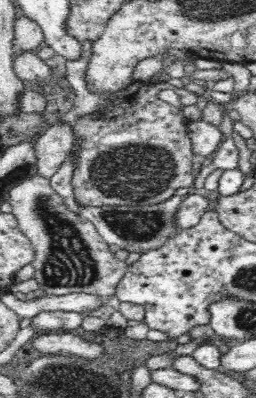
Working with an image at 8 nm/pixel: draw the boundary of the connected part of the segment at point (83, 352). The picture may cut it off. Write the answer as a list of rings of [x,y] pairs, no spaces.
[[[64,331],[60,334],[46,333],[39,335],[33,339],[32,346],[38,350],[39,354],[55,354],[57,356],[74,354],[90,361],[97,359],[104,353],[102,345],[88,342],[78,335],[65,333]]]

